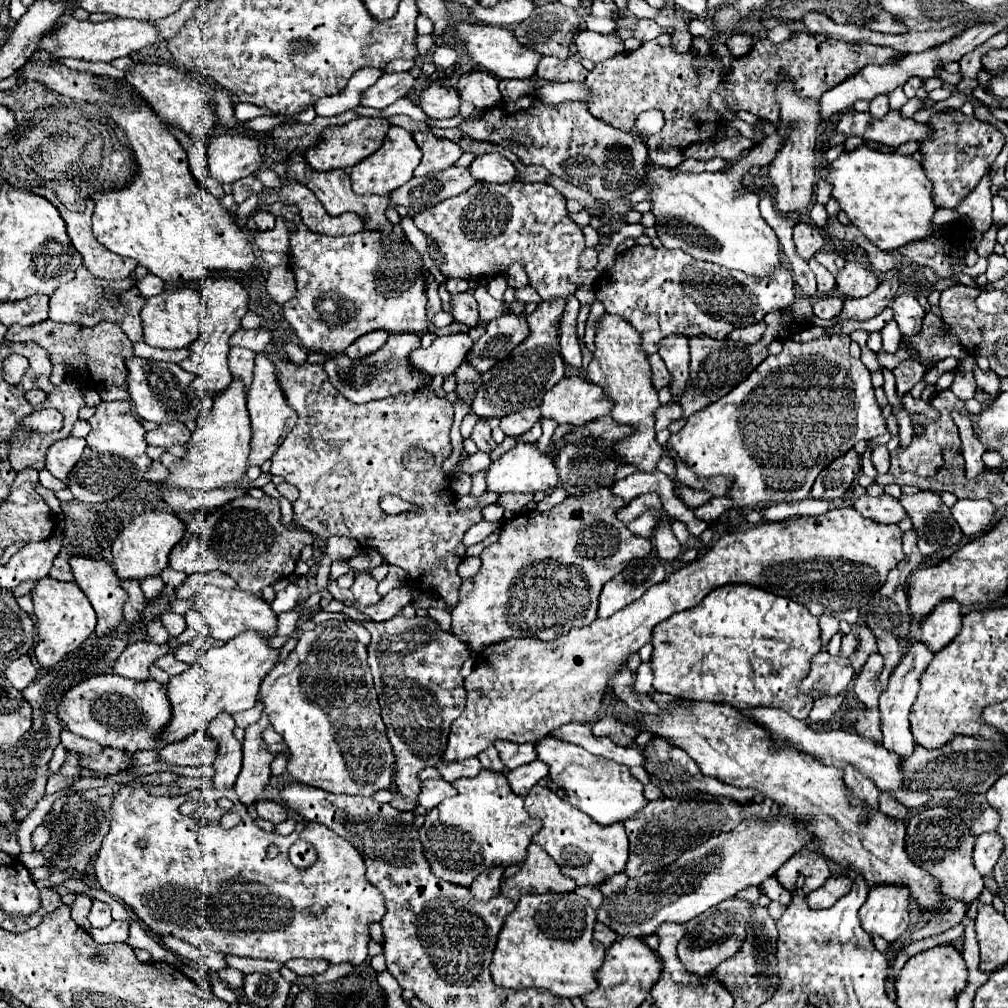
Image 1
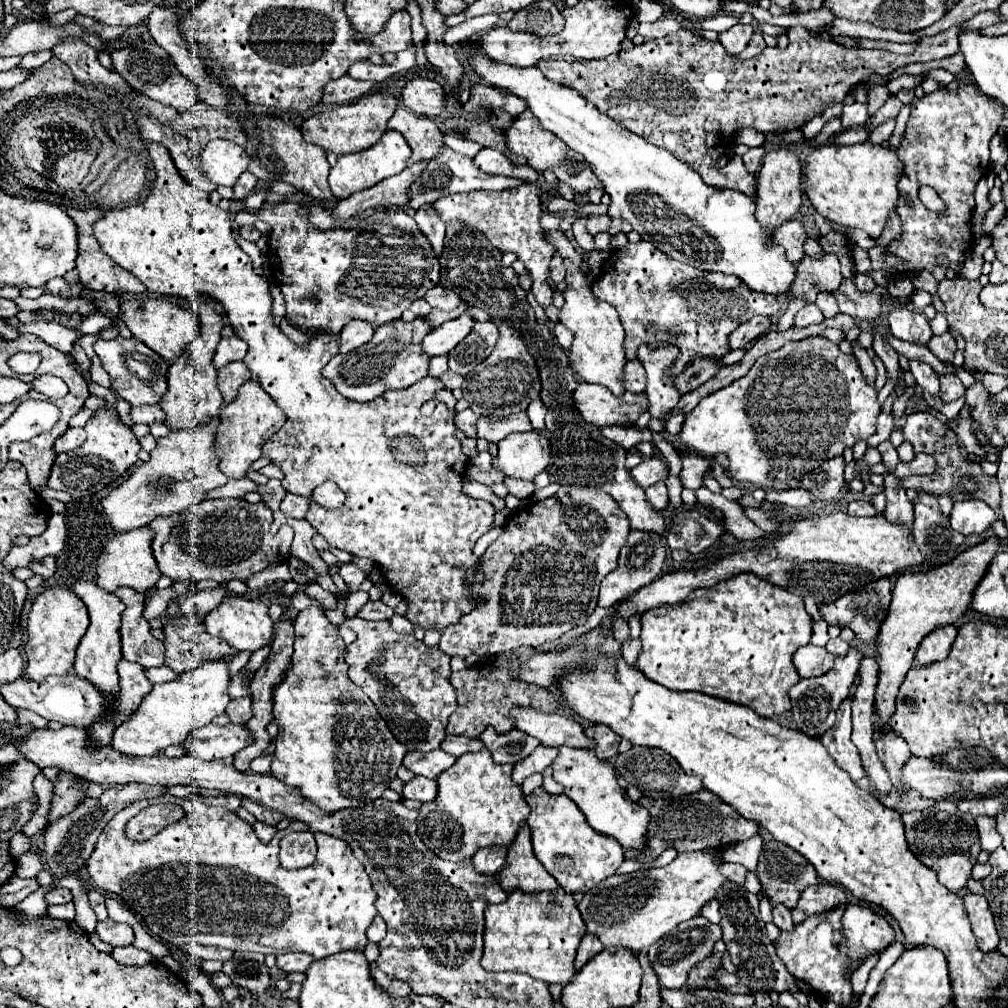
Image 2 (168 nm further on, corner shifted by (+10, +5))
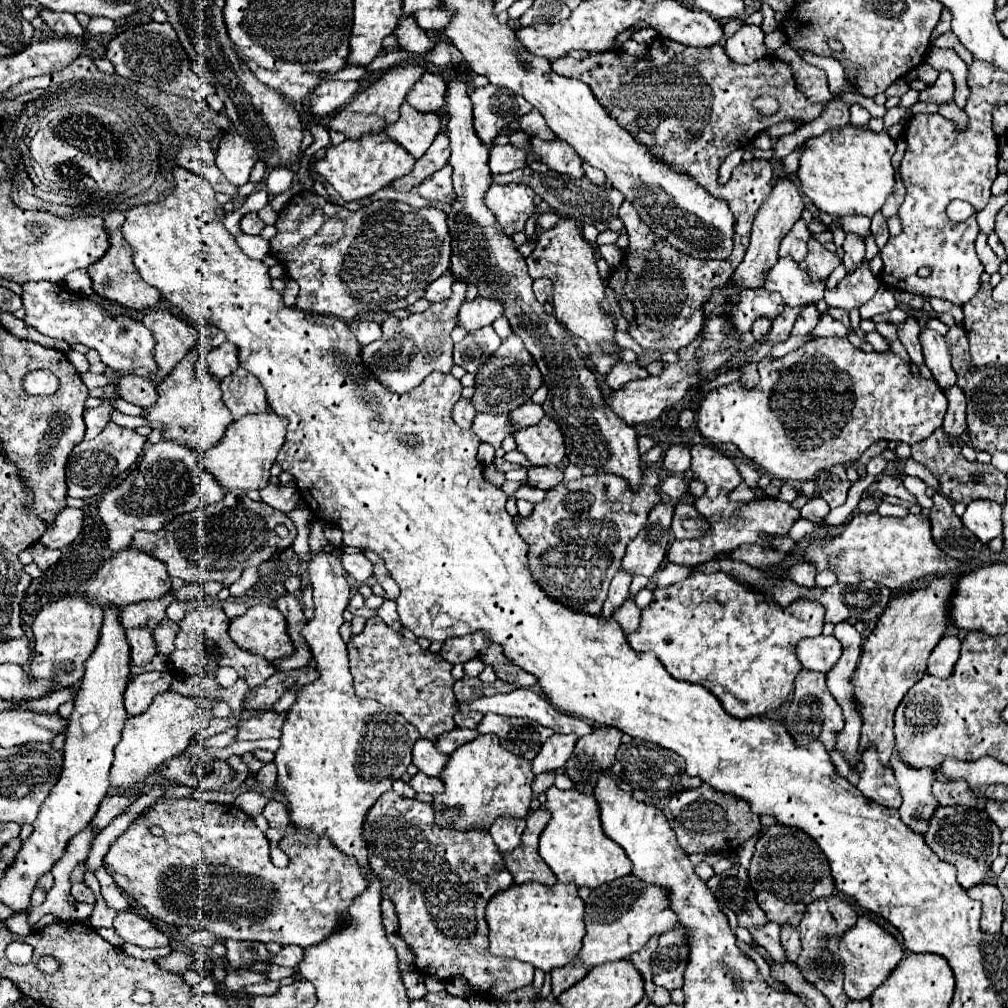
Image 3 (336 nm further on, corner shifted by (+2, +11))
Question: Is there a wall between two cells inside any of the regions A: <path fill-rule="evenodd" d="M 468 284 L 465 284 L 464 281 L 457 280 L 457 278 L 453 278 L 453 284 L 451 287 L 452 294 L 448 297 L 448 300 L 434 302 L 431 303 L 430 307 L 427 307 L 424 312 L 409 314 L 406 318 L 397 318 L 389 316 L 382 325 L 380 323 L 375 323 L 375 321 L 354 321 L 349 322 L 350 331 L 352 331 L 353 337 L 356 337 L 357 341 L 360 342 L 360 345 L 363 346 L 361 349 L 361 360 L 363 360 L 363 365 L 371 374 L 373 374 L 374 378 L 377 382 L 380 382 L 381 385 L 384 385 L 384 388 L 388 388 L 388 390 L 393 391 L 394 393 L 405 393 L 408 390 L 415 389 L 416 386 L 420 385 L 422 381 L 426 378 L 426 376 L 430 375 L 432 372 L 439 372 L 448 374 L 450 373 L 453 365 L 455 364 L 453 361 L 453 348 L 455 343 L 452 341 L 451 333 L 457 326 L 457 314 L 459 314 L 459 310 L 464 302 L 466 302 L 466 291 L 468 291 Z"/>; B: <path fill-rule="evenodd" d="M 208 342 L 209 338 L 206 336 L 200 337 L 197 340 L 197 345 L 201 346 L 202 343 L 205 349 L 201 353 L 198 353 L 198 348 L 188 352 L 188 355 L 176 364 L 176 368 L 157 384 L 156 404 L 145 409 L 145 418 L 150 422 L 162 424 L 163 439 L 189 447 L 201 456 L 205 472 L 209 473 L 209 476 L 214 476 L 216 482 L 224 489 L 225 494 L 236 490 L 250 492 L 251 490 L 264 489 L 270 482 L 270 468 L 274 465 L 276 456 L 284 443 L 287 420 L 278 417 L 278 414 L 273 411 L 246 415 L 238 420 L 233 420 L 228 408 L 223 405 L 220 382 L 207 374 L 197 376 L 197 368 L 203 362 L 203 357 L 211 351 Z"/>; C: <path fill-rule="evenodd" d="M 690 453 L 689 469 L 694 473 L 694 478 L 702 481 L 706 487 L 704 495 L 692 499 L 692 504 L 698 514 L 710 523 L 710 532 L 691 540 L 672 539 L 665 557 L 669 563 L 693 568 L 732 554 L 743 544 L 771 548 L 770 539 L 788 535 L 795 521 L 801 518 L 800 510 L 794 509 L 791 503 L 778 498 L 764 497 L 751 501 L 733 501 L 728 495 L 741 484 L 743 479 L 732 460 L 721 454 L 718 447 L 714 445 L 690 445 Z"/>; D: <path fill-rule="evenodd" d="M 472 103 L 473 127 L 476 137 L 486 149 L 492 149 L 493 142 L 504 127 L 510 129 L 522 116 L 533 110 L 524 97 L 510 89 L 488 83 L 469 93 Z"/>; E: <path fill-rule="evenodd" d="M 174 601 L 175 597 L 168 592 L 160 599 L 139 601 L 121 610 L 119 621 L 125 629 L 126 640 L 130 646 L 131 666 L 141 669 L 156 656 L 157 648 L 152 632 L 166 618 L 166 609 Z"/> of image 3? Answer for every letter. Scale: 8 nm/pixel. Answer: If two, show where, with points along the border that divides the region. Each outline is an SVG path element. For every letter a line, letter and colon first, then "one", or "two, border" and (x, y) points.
A: two, border (381, 325), (380, 337), (363, 346)
B: two, border (233, 420), (225, 429), (223, 437), (201, 456)
C: one
D: one
E: two, border (125, 630), (132, 627), (147, 627), (152, 630)

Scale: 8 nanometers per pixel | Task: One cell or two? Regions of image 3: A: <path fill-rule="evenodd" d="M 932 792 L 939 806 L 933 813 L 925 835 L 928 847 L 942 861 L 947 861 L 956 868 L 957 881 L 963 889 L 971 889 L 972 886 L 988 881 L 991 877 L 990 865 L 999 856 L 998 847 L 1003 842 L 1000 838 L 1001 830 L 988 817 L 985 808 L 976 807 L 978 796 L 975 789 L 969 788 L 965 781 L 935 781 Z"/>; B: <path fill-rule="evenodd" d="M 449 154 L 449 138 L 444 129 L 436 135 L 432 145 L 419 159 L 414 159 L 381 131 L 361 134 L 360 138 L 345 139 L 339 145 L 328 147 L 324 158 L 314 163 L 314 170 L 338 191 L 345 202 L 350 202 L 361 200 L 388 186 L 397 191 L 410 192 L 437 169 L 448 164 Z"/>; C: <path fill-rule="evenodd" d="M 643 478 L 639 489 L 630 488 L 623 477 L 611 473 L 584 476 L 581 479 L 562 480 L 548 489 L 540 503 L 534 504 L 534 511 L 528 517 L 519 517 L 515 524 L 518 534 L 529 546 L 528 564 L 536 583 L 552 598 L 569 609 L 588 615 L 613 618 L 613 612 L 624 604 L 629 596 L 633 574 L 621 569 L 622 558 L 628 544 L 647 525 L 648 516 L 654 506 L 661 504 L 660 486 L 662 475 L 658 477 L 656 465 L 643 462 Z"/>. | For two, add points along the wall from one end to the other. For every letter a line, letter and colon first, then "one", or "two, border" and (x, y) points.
A: two, border (939, 806), (956, 804), (975, 806)
B: two, border (416, 159), (409, 171), (394, 180), (389, 186)
C: two, border (620, 568), (611, 578), (608, 585), (607, 595), (600, 611), (601, 614)

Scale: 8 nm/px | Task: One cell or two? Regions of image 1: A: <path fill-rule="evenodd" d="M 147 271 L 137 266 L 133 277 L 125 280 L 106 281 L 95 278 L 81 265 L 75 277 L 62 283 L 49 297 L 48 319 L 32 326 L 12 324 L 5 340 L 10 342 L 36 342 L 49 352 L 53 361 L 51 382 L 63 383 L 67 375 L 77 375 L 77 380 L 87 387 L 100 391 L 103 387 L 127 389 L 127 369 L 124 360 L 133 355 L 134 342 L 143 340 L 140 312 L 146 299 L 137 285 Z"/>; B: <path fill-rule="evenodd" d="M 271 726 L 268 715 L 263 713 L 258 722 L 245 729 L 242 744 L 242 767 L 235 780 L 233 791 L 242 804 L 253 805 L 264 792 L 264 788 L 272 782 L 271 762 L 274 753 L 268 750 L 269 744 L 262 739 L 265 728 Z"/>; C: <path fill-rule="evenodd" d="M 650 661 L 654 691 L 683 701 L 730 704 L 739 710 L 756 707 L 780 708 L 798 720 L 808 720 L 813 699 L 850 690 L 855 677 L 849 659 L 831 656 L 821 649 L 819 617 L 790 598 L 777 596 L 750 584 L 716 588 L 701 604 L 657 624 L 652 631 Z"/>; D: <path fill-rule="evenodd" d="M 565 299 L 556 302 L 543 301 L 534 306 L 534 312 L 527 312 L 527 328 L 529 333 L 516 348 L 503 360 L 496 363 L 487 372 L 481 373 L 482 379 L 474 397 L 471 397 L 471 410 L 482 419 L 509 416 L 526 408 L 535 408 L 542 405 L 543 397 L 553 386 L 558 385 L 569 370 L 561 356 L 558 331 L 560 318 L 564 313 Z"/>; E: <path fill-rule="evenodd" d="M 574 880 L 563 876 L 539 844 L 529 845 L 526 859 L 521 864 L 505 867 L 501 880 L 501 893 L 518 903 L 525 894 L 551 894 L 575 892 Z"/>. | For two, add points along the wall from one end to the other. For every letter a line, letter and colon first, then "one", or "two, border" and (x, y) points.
A: two, border (48, 319), (81, 326), (93, 326), (102, 320), (106, 320), (115, 323), (133, 342)
B: one
C: two, border (821, 650), (809, 660), (809, 669), (798, 684), (798, 687), (803, 692), (813, 698)
D: one
E: one

